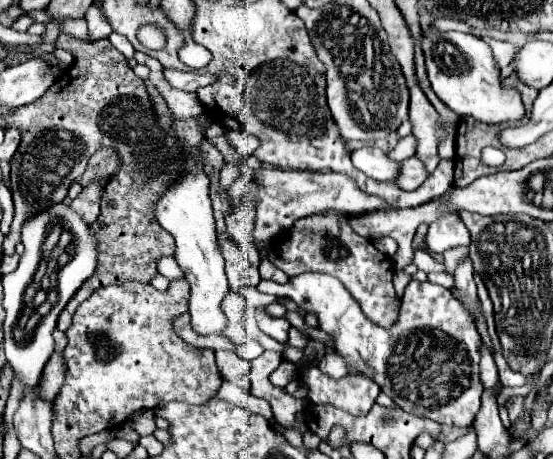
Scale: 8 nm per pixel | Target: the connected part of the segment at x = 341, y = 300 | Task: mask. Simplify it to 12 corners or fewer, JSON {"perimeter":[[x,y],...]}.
{"perimeter":[[331,274],[265,294],[317,312],[351,374],[405,412],[471,426],[481,338],[447,288],[411,280],[381,328]]}

